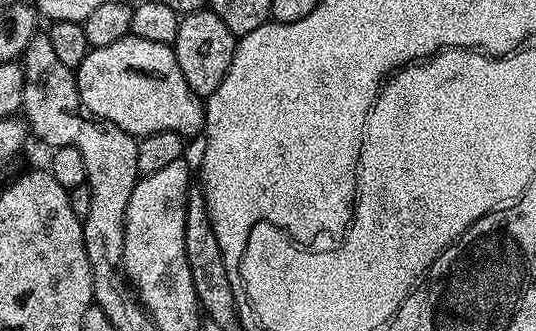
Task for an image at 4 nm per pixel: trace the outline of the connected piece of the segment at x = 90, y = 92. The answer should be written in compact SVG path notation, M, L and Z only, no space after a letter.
M126 36L113 46L91 48L75 72L79 103L97 120L108 120L129 135L142 138L158 132L178 132L190 138L204 131L205 104L185 82L170 44Z

